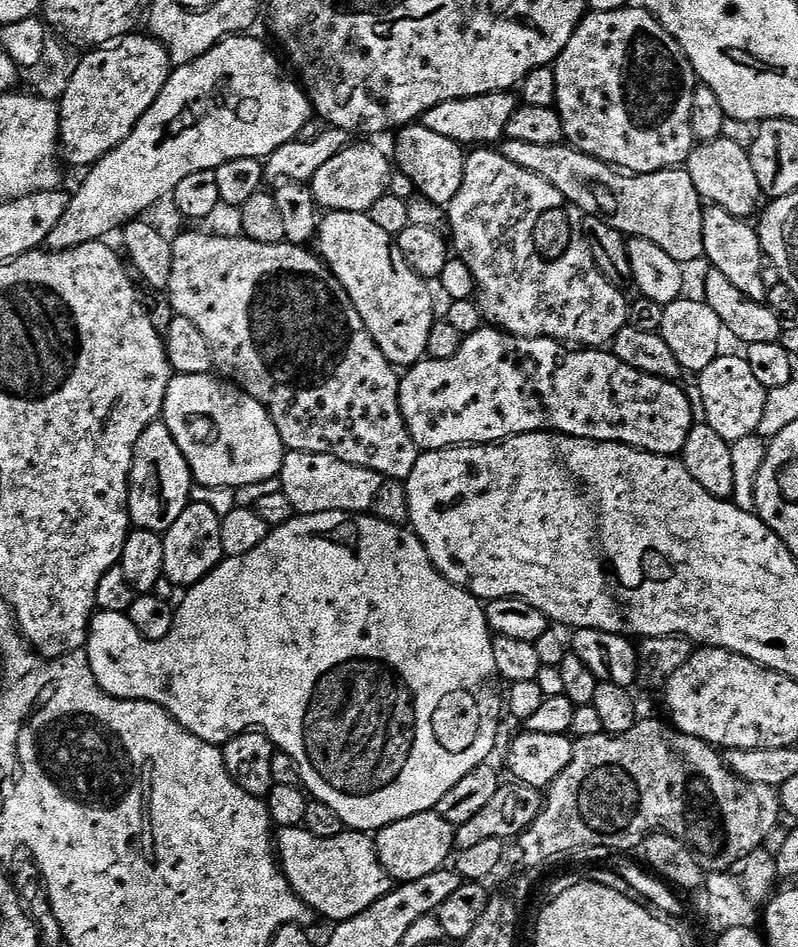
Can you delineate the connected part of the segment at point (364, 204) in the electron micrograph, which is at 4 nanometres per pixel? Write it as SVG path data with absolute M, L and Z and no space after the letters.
M356 142L351 146L344 148L337 156L330 158L330 162L326 162L326 166L322 166L322 170L318 170L318 174L311 180L310 185L314 198L317 199L321 209L328 212L362 212L371 213L372 207L379 199L382 199L389 191L389 184L394 175L394 164L388 156L380 148L375 148L372 142Z

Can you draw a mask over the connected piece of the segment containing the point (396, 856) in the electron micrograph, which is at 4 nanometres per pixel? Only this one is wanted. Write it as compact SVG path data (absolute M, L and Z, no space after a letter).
M433 810L402 818L390 826L379 829L374 839L380 861L388 875L400 884L411 884L418 878L426 878L426 874L434 874L453 859L454 849L457 847L456 834L457 829L453 824L439 811Z

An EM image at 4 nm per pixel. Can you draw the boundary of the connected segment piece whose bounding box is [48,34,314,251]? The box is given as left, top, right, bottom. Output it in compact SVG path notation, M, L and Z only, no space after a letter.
M229 34L206 55L187 61L182 68L177 67L154 106L139 120L131 135L91 167L62 222L49 234L48 244L64 251L103 241L115 228L116 231L123 229L129 220L145 215L144 212L162 198L173 195L184 178L213 171L238 158L271 157L282 146L297 139L308 119L313 119L314 109L308 93L295 79L292 81L288 77L289 69L281 60L252 34Z

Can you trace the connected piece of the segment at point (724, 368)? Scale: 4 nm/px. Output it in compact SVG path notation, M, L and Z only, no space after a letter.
M735 354L719 356L706 370L699 373L698 380L706 412L705 423L716 433L731 444L749 439L757 433L766 414L769 389L754 375L747 357Z

